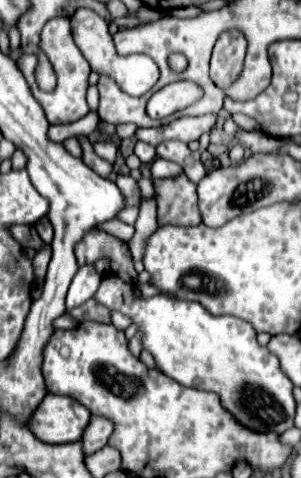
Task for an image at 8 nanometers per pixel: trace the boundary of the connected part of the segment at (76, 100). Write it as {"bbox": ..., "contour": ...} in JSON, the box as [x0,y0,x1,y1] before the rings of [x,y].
{"bbox":[18,19,90,125],"contour":[[[52,19],[52,23],[46,23],[40,41],[42,41],[40,45],[44,47],[44,51],[46,51],[52,67],[54,67],[54,73],[58,73],[58,85],[50,93],[42,91],[38,87],[36,75],[34,75],[36,65],[38,65],[36,55],[22,55],[20,61],[18,61],[20,71],[24,73],[34,99],[42,105],[42,109],[44,109],[44,113],[46,113],[46,117],[48,117],[48,121],[52,125],[54,123],[72,123],[72,121],[78,121],[80,117],[84,117],[90,111],[88,103],[86,103],[86,89],[88,89],[90,65],[88,65],[88,61],[84,59],[84,55],[78,51],[78,47],[72,41],[70,19]]]}

